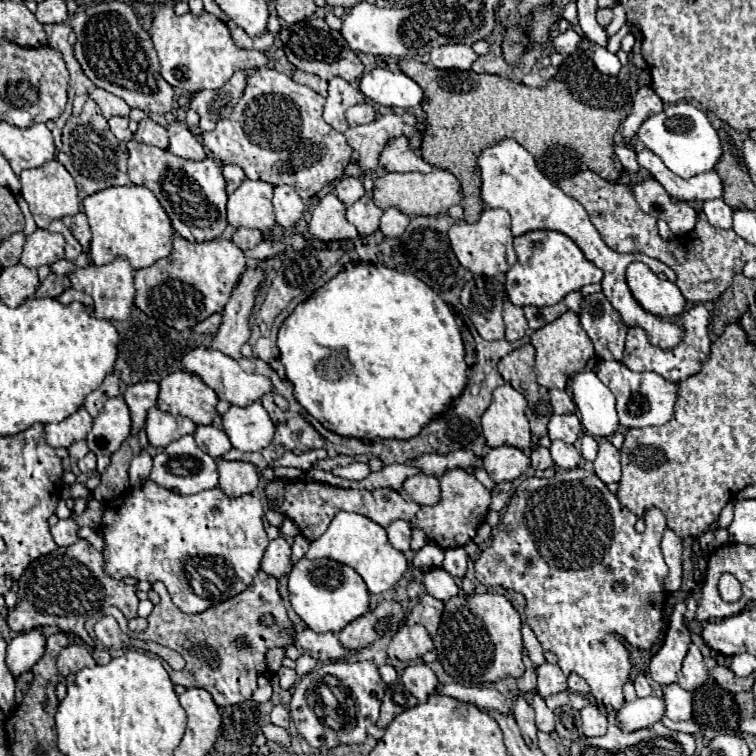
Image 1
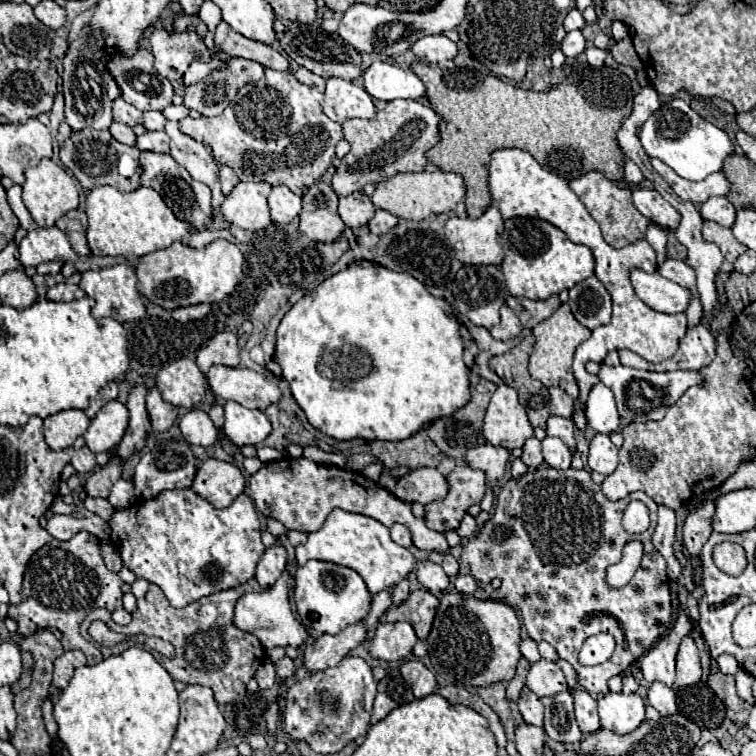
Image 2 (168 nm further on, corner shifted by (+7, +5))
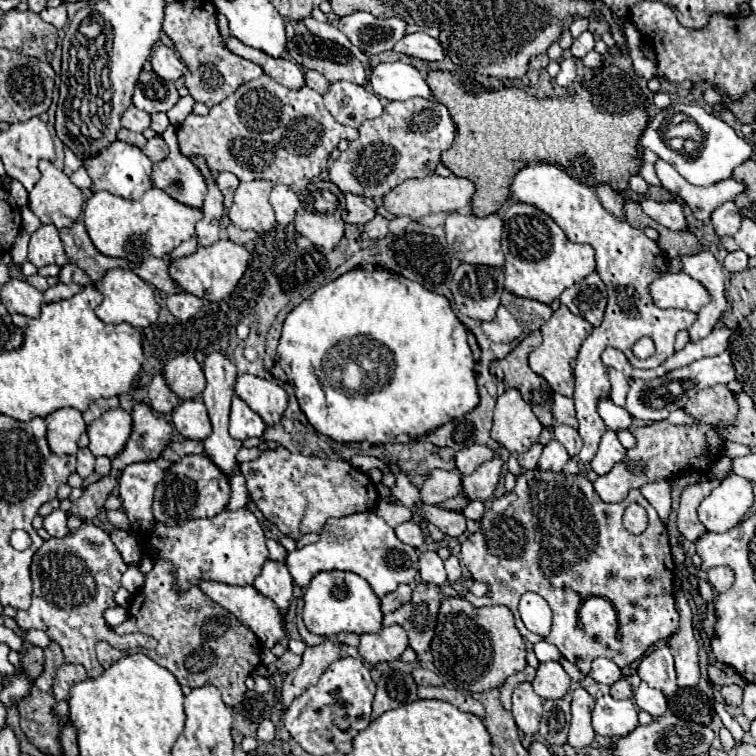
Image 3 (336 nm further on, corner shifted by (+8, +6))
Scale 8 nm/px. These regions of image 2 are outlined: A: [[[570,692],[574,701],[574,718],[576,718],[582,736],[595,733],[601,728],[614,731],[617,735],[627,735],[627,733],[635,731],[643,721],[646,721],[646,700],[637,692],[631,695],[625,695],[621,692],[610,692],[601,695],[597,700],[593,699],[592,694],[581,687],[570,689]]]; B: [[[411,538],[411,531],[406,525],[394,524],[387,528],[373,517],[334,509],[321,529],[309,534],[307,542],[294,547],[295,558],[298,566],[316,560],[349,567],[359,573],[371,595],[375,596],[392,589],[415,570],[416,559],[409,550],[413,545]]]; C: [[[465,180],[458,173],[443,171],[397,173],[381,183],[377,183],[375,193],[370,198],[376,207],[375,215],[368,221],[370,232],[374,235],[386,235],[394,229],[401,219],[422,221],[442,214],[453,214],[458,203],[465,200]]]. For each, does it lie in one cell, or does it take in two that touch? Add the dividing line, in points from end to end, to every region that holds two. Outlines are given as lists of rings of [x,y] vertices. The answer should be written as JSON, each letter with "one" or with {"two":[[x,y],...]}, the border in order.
{"A":{"two":[[596,700],[598,714],[601,727]]},"B":{"two":[[389,528],[390,536],[398,544],[408,548]]},"C":{"two":[[376,209],[388,210],[400,219]]}}

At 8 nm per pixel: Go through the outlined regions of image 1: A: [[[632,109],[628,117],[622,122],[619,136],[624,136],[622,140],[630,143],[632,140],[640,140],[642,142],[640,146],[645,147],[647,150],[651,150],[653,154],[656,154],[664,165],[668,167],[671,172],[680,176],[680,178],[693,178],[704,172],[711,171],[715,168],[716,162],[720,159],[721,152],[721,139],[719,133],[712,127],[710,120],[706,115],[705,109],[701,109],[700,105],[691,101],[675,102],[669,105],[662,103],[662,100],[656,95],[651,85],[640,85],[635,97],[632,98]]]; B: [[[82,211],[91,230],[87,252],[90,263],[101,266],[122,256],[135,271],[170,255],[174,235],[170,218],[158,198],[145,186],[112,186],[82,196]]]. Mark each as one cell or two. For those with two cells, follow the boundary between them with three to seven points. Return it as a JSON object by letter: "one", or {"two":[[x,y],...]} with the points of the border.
{"A":{"two":[[666,106],[657,113],[650,115],[637,128],[635,137]]},"B":"one"}

